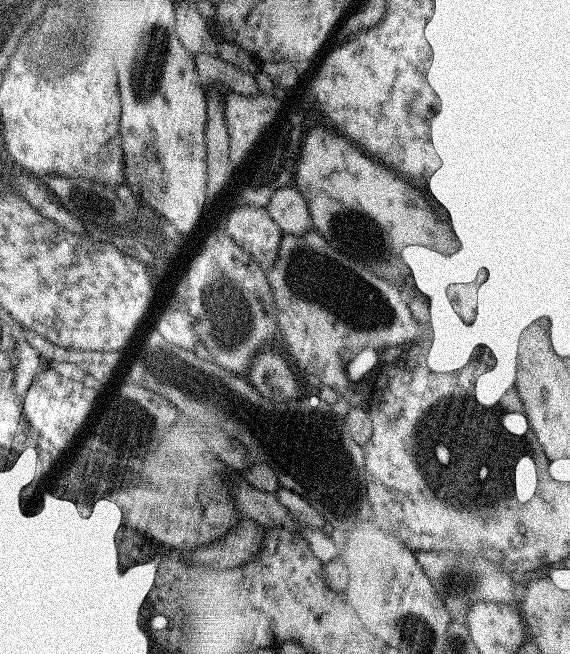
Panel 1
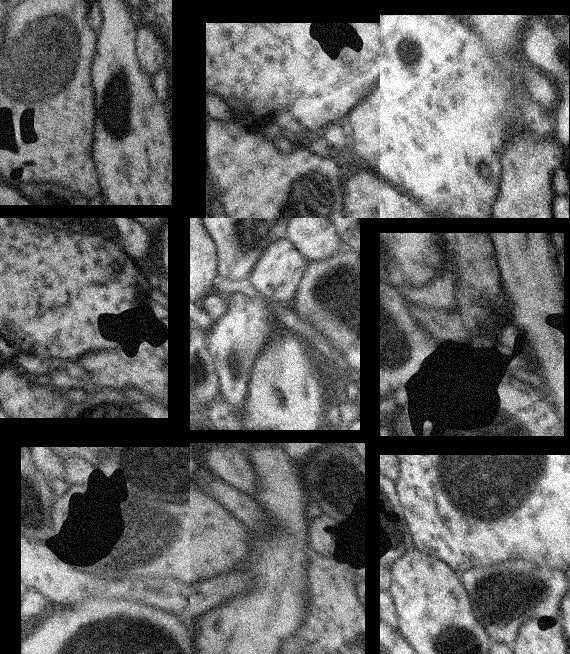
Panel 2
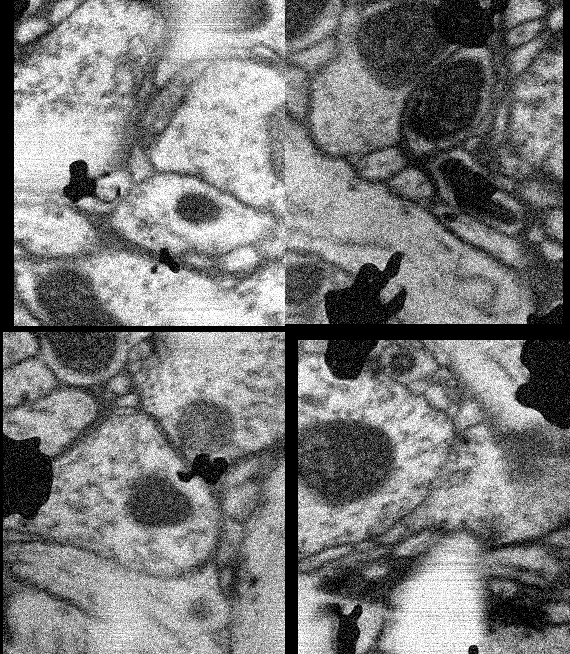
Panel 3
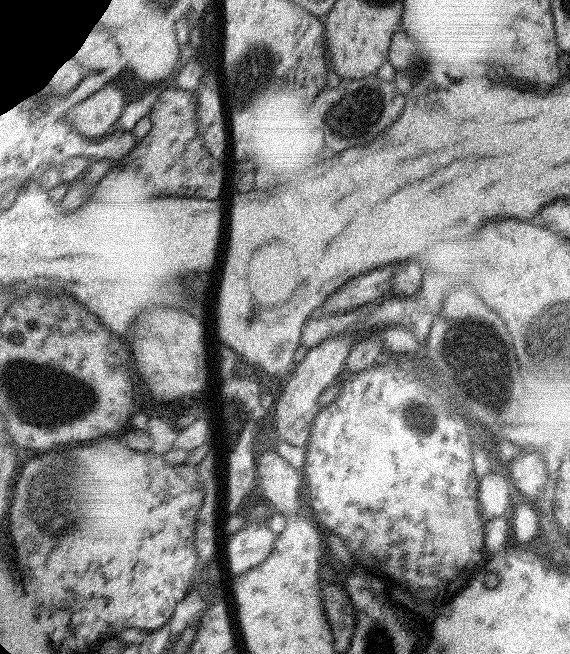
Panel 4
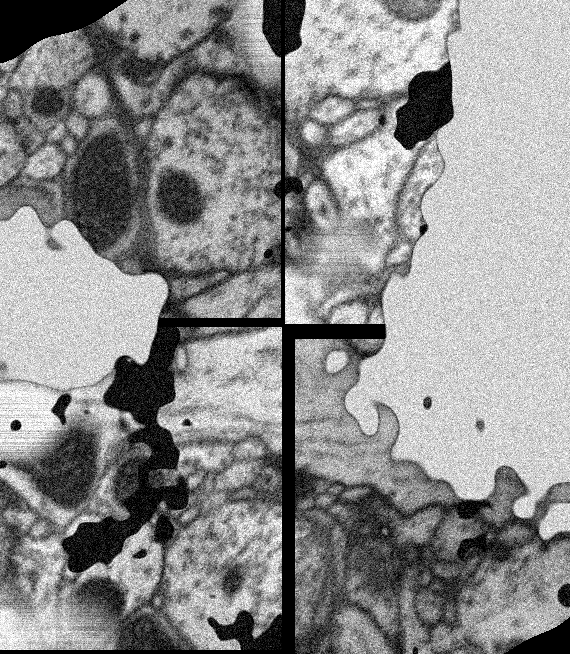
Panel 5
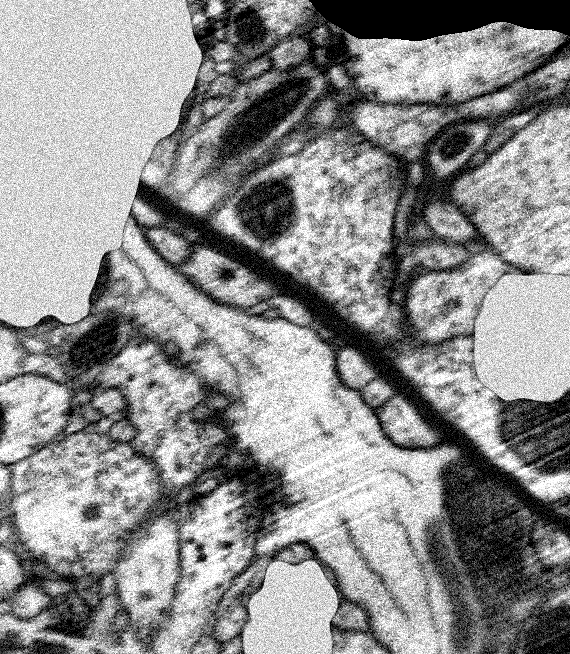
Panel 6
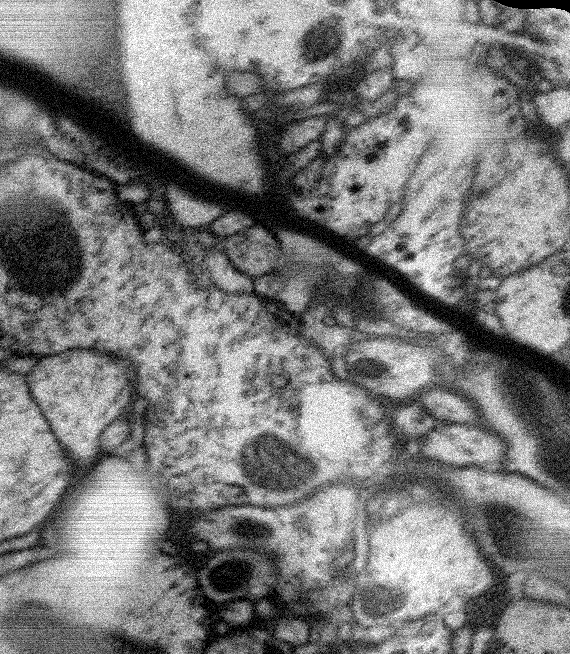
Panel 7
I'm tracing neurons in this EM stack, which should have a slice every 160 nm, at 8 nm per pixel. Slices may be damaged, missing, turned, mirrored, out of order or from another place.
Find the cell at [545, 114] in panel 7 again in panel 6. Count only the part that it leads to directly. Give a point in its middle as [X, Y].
[29, 601]

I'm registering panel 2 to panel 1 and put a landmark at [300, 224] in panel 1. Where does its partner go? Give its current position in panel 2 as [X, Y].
[315, 240]

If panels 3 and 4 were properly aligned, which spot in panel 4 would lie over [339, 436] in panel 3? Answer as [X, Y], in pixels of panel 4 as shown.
[263, 86]

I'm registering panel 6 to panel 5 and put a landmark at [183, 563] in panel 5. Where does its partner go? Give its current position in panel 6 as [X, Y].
[65, 459]

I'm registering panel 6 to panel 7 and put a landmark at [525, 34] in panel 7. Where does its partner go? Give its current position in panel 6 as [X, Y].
[86, 653]

